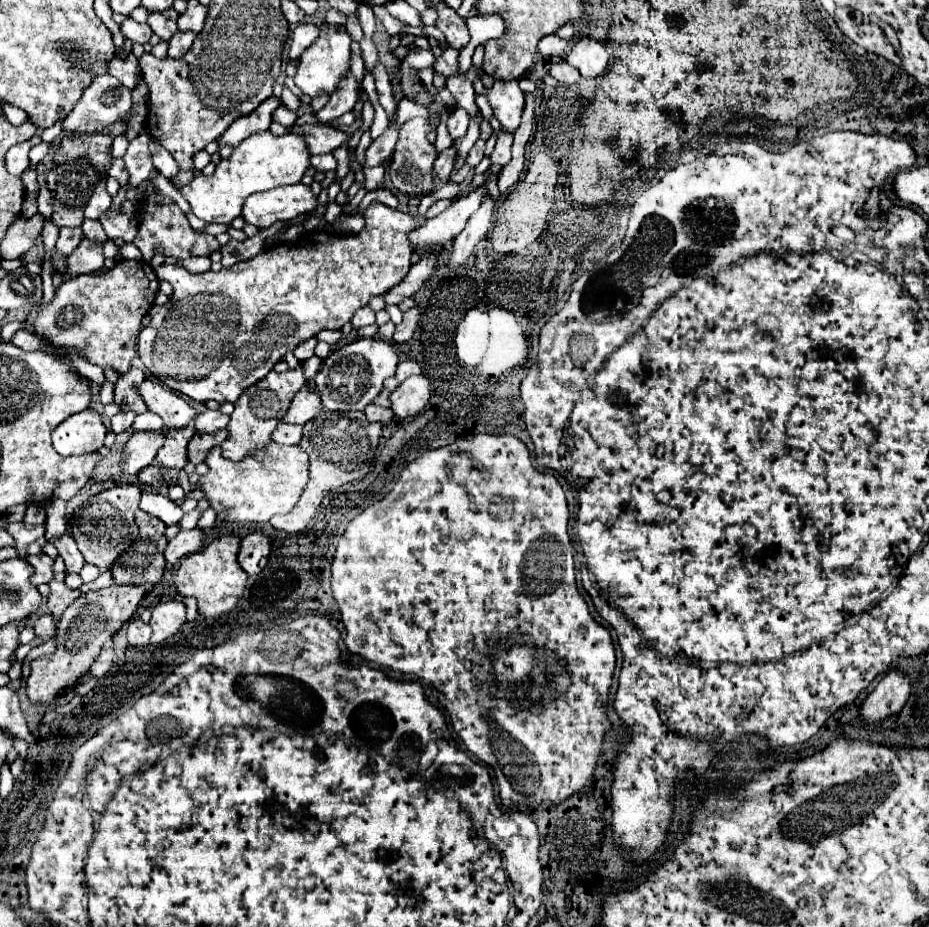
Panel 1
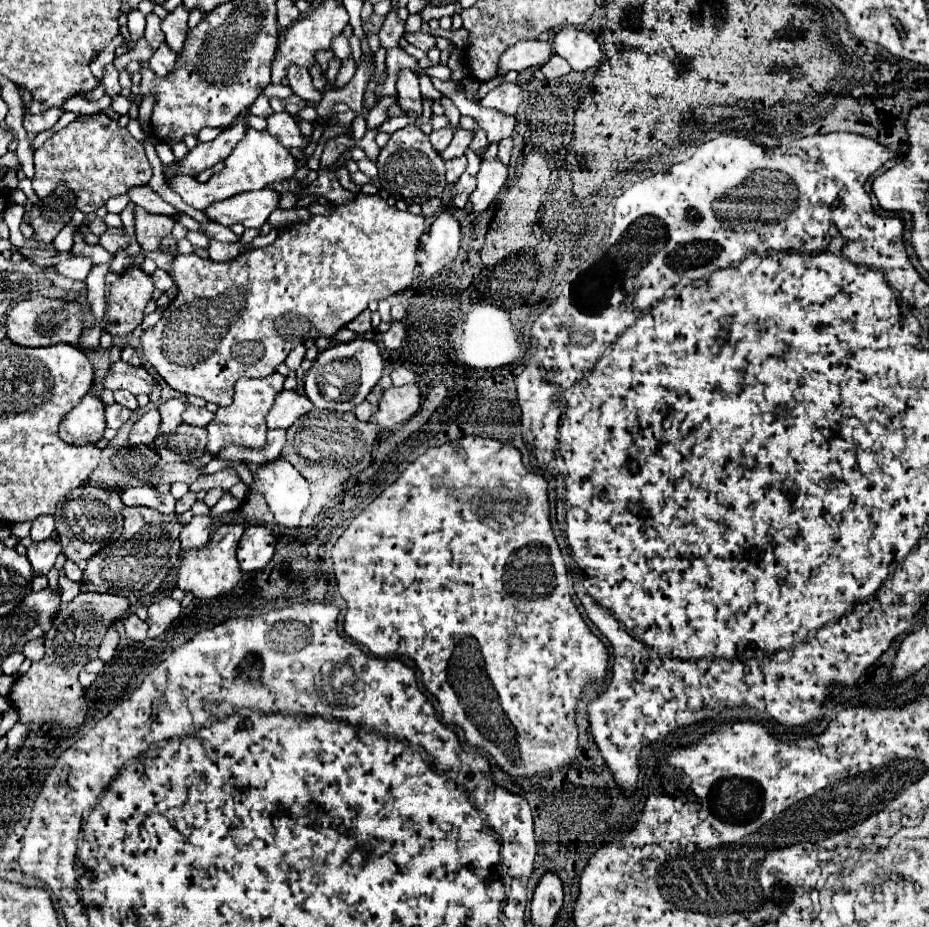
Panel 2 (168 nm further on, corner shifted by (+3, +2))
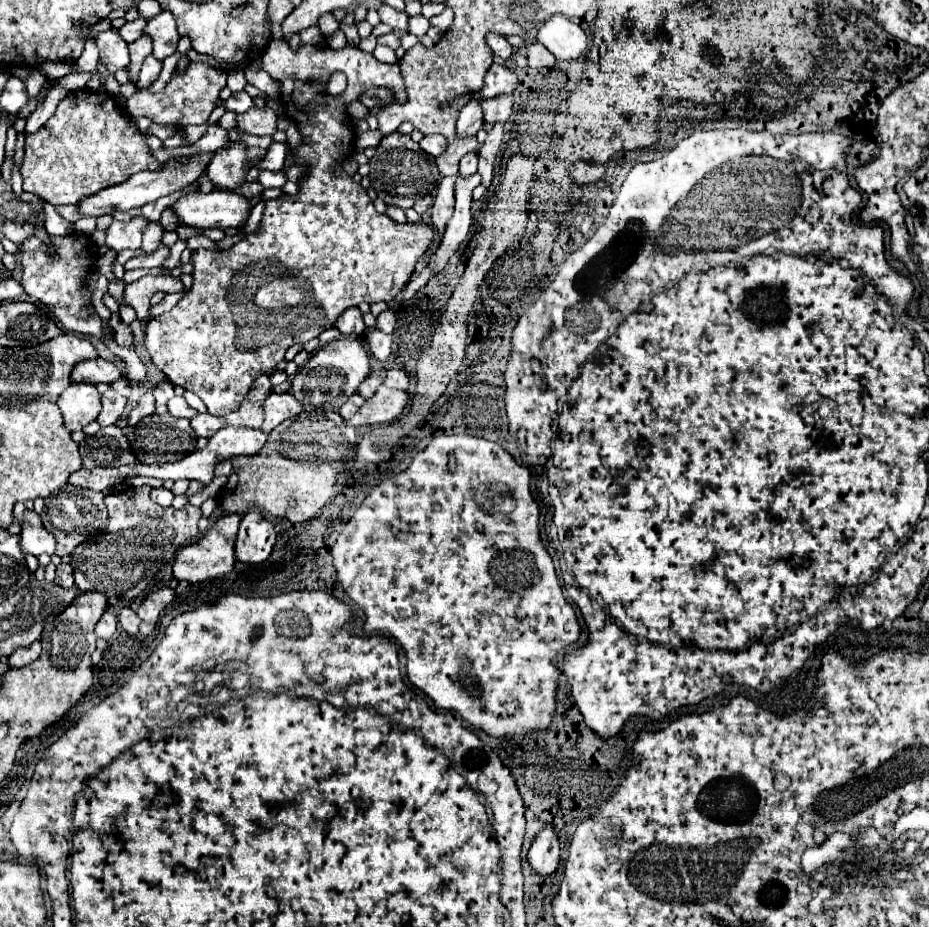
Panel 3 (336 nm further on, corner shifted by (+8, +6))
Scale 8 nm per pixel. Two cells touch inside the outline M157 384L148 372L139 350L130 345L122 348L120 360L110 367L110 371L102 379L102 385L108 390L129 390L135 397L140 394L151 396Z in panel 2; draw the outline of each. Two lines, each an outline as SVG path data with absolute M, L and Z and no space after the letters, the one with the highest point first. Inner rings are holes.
M130 345L122 348L120 360L125 361L126 364L135 365L135 367L145 366L141 354L139 354L139 350L134 349Z
M121 360L110 367L110 371L102 379L102 385L108 390L129 390L135 397L139 397L140 394L151 396L157 384L156 379L148 372L147 366L135 367Z

